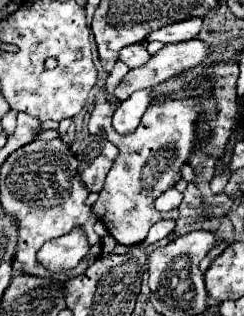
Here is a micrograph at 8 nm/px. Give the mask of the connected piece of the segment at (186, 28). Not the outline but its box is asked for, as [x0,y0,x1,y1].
[148,17,202,43]

